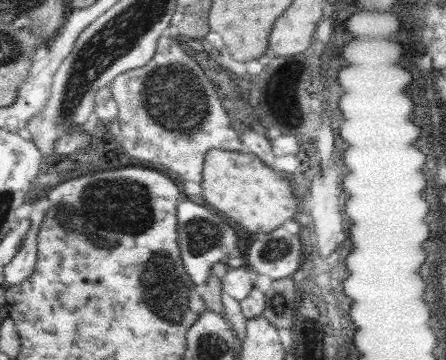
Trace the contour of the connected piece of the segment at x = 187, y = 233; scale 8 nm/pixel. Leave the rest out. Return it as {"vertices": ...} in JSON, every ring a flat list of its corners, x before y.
{"vertices":[[185,197,177,203,177,220,179,250,185,272,191,278,191,282,201,288,213,274,211,268,215,262,227,261,231,256,238,255,238,236,227,220,210,206,206,206,202,202,189,202,189,200,185,200]]}

